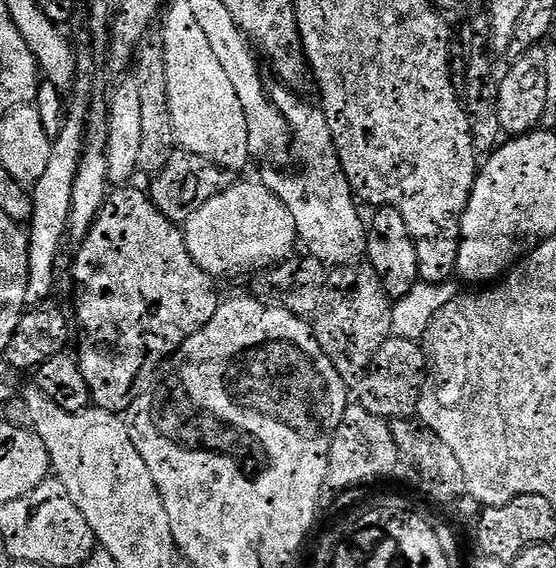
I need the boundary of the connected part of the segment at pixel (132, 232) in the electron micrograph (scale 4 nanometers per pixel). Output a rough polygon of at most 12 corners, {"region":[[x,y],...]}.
{"region":[[144,189],[71,266],[92,405],[124,415],[219,305]]}

